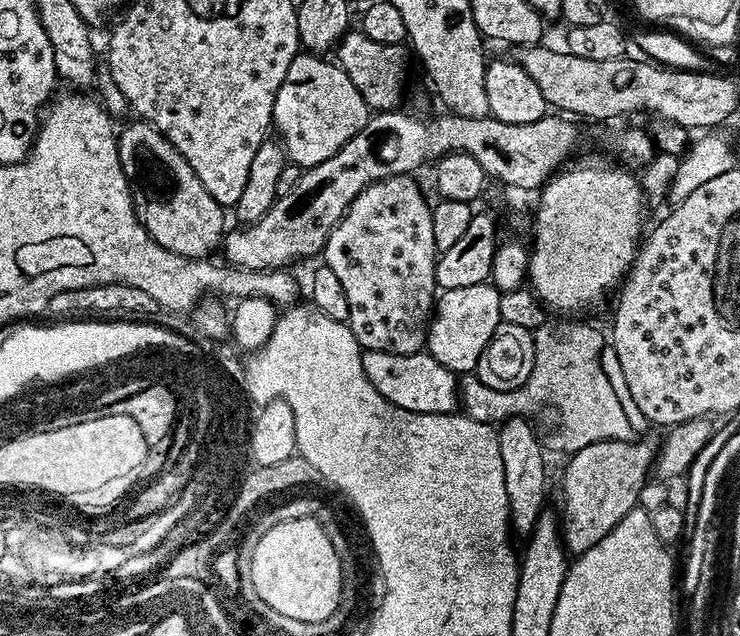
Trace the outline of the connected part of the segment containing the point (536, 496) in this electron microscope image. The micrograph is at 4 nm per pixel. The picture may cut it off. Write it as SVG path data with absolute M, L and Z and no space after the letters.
M522 416L510 417L499 425L496 437L498 438L498 450L502 454L502 474L506 482L506 498L508 499L508 514L510 524L523 534L530 534L538 522L541 512L545 511L544 499L548 496L548 472L544 469L546 451L541 444L538 432L531 428L529 421Z

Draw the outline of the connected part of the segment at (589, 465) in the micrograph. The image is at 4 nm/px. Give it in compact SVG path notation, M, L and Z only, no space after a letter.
M644 438L635 442L610 440L594 442L593 445L585 446L567 457L568 465L565 466L564 477L560 480L560 496L564 499L562 535L564 547L569 553L579 554L590 550L590 546L602 542L602 538L606 538L606 534L610 534L610 530L614 530L614 526L618 526L618 522L622 522L622 518L626 518L626 514L633 512L639 505L642 486L653 471L658 451L655 443L647 444L642 439Z

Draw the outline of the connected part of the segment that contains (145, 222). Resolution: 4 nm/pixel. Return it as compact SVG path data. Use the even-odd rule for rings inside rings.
M135 122L119 133L122 170L132 190L136 216L158 246L187 260L203 260L221 247L226 235L225 205L210 198L210 190L198 182L198 174L190 170L190 162L174 150L174 146L152 124Z

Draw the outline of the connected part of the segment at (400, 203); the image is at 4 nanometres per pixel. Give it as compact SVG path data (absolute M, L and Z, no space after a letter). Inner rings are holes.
M412 174L403 176L390 176L385 180L374 182L366 186L354 202L346 210L346 214L340 221L332 227L330 238L326 242L322 253L323 263L330 270L334 270L334 275L342 281L342 290L346 290L346 302L350 302L350 314L347 318L347 325L351 328L354 338L359 342L361 349L370 352L385 352L386 354L414 354L425 347L428 338L430 323L430 313L438 299L438 289L436 286L436 262L438 253L434 246L434 222L432 221L432 204L424 197L424 192L420 189L417 177Z

